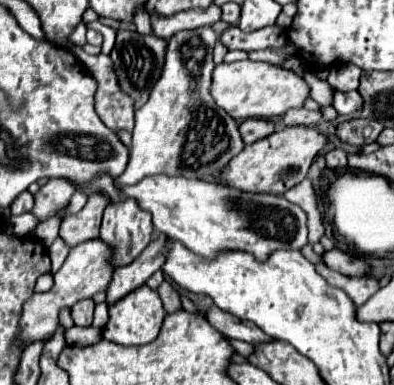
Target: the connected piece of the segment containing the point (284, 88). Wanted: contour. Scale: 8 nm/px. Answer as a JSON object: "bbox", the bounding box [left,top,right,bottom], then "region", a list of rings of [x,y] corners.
{"bbox":[211,62,309,120],"region":[[[223,62],[215,66],[211,80],[211,96],[219,108],[223,108],[235,120],[247,118],[279,118],[287,108],[303,106],[305,98],[309,98],[309,88],[301,76],[291,70],[267,64],[267,62]]]}

